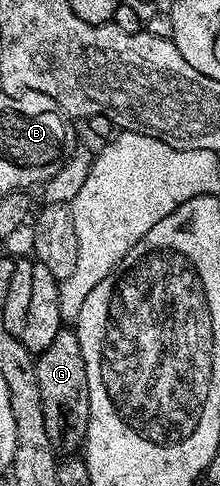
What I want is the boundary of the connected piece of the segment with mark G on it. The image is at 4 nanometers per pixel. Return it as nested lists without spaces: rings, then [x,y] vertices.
[[[64,328],[57,332],[53,344],[45,348],[35,358],[35,371],[37,372],[37,388],[41,388],[41,408],[45,416],[45,433],[49,435],[49,444],[60,455],[71,456],[75,450],[84,445],[87,440],[87,429],[89,428],[89,380],[85,372],[85,356],[81,352],[81,344],[77,340],[74,329]]]

